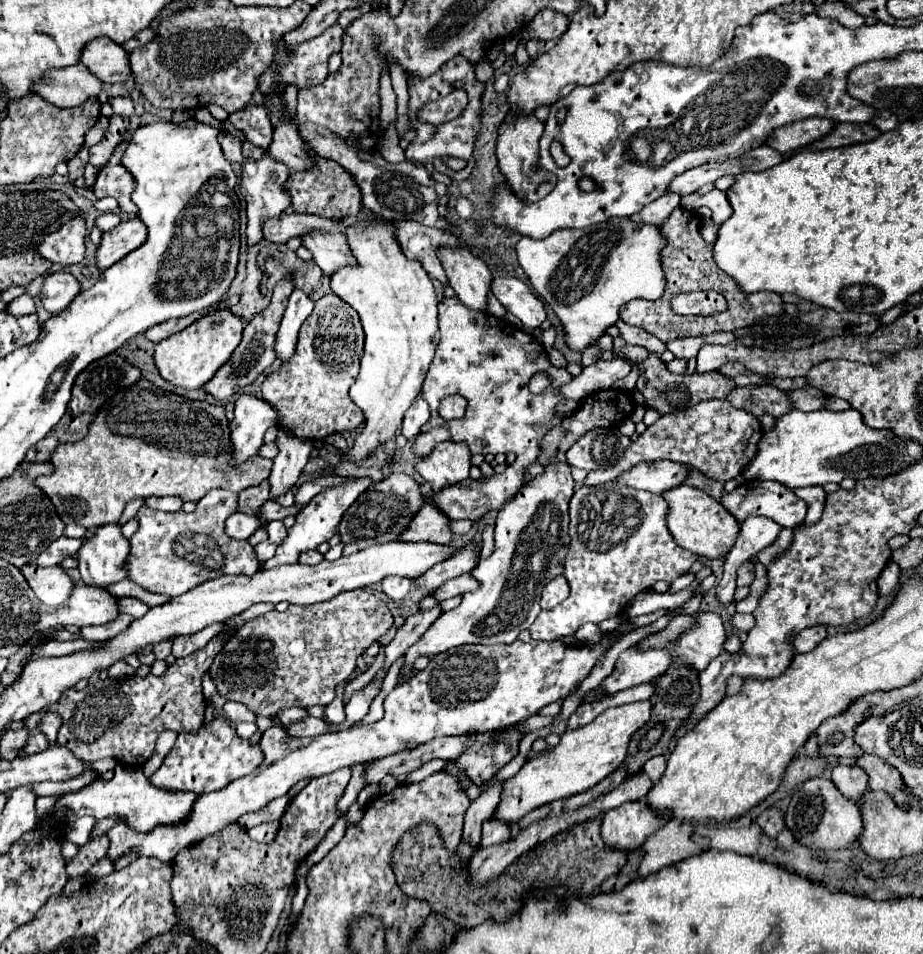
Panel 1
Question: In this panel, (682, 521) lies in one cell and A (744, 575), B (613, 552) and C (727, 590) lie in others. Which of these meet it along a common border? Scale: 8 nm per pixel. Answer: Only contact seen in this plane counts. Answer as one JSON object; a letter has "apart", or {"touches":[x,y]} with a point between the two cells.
{"A":"apart","B":{"touches":[671,533]},"C":{"touches":[735,541]}}

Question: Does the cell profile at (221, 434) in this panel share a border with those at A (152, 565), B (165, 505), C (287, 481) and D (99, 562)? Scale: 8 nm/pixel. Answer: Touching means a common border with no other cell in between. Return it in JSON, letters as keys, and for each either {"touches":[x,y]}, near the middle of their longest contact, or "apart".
{"A":{"touches":[216,488]},"B":{"touches":[165,496]},"C":{"touches":[271,468]},"D":{"touches":[105,524]}}

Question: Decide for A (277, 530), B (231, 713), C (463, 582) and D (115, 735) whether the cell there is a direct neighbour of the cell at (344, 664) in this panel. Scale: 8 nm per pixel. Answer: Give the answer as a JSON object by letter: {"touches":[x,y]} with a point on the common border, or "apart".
{"A":"apart","B":{"touches":[243,704]},"C":"apart","D":{"touches":[219,651]}}

